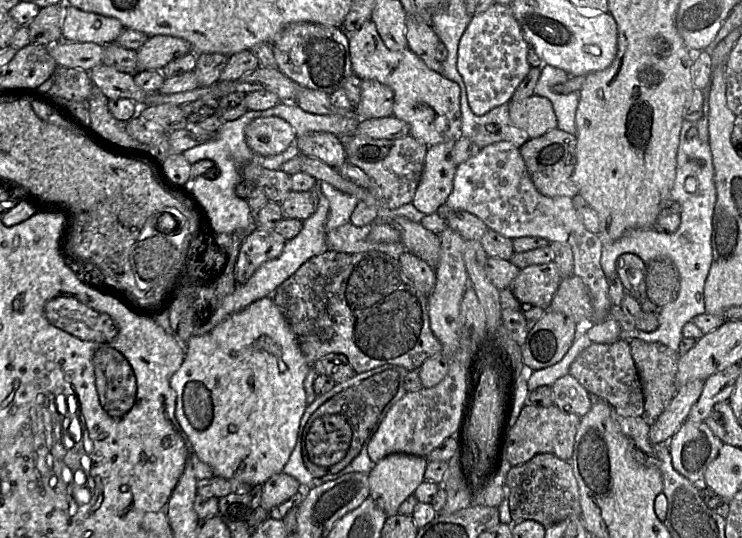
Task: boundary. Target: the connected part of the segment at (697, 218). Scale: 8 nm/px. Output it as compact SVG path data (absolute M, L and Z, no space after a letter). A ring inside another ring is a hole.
M684 120L680 131L680 143L677 152L676 176L674 185L670 191L670 200L678 202L681 206L680 216L681 223L679 228L674 233L660 233L655 229L633 229L627 231L617 241L603 246L601 256L601 268L606 278L614 277L617 274L616 262L617 259L625 253L637 255L645 264L659 256L669 257L678 269L680 276L680 291L675 301L667 306L658 310L659 327L654 332L644 332L641 330L633 329L623 331L620 334L620 339L631 341L632 339L640 339L646 342L657 342L666 345L672 350L678 352L680 341L683 338L682 329L684 325L692 321L692 319L705 313L705 299L704 299L704 286L707 279L711 262L712 262L712 245L711 236L713 230L713 213L716 204L716 188L714 183L714 167L712 160L712 153L709 142L703 142L699 137L688 140L686 133L688 129L696 126L696 122Z

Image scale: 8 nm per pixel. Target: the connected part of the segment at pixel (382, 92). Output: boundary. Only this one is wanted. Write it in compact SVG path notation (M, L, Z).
M364 80L361 85L361 100L354 107L359 120L382 118L393 115L394 92L378 81Z

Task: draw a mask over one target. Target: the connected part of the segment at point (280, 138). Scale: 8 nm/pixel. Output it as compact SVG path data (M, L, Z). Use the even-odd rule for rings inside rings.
M260 117L245 129L248 147L262 156L284 152L297 138L294 128L279 117Z

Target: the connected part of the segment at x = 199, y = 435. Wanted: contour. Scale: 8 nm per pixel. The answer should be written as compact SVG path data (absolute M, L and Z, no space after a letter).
M270 296L261 298L245 309L229 316L210 332L193 336L185 344L185 359L181 367L170 379L170 386L176 393L176 419L186 434L193 452L213 469L216 476L236 480L244 485L263 485L271 476L283 472L298 441L300 421L307 408L304 380L312 367L303 356L296 335L289 323Z

